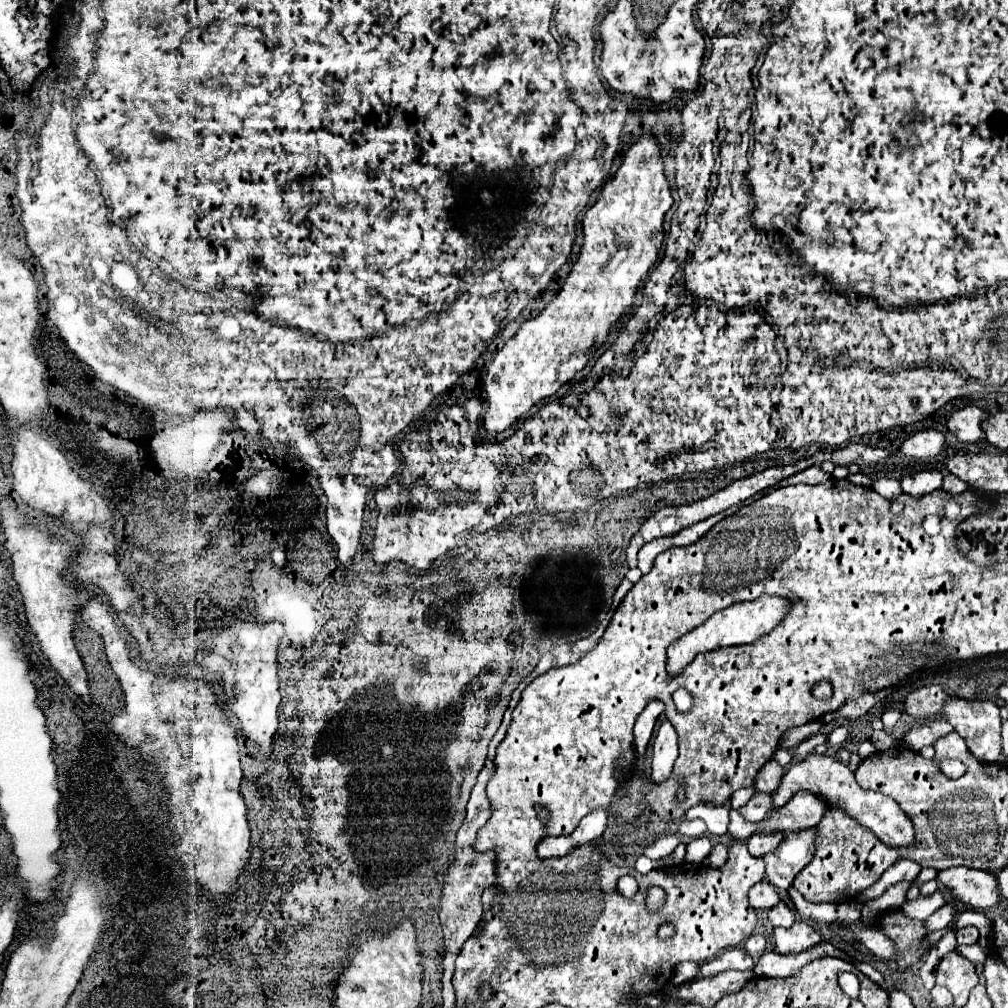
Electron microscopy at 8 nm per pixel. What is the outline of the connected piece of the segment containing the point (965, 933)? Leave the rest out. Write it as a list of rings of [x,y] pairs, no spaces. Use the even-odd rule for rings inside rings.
[[[966,926],[958,929],[956,931],[956,941],[957,945],[962,945],[962,943],[972,945],[972,943],[976,943],[978,941],[978,929],[974,926]]]

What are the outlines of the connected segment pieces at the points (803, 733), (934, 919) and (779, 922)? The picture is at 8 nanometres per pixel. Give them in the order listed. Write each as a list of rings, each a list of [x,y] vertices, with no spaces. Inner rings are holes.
[[[810,721],[810,723],[806,723],[806,725],[800,725],[800,727],[788,729],[788,731],[782,735],[780,747],[784,747],[784,749],[792,749],[792,747],[800,745],[804,739],[816,735],[818,731],[820,731],[820,723],[818,723],[818,721]]]
[[[952,903],[942,905],[940,909],[936,909],[936,911],[926,919],[926,927],[928,927],[930,931],[944,929],[946,925],[950,925],[950,923],[952,923],[952,919],[954,919],[954,915],[956,915],[956,911],[958,911],[958,909],[956,909]]]
[[[780,901],[778,905],[774,905],[774,909],[770,909],[768,919],[770,919],[770,923],[774,927],[790,927],[794,923],[796,915],[794,915],[794,911],[784,901]]]

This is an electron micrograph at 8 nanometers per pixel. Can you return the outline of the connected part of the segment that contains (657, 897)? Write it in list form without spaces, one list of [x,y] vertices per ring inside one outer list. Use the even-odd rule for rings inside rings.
[[[654,886],[648,889],[648,897],[646,899],[650,910],[656,910],[664,904],[666,893],[664,890],[654,890]]]

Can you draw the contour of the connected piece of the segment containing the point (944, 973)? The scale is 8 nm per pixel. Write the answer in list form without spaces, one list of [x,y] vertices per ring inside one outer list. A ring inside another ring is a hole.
[[[952,951],[940,961],[936,971],[936,983],[948,987],[948,991],[954,997],[954,1007],[964,1007],[970,989],[978,985],[976,967],[974,963]]]

